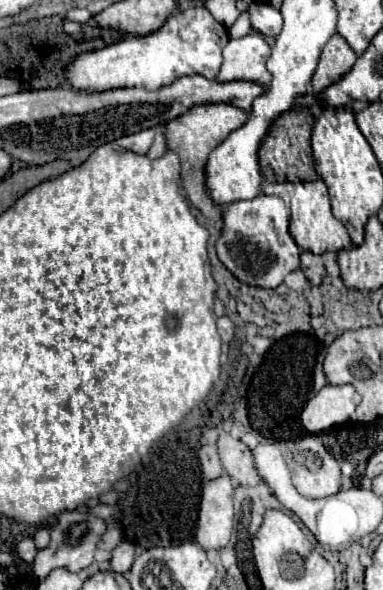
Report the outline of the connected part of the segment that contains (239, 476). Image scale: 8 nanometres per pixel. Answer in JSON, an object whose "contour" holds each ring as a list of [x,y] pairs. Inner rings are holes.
{"contour":[[[221,431],[219,441],[217,441],[217,449],[219,449],[223,469],[239,485],[257,485],[261,481],[261,477],[255,469],[255,463],[253,463],[253,455],[243,441],[233,439],[227,431]]]}

